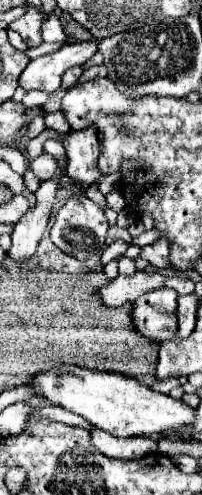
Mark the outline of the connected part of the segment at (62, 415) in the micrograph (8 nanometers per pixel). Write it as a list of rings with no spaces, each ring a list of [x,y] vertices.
[[[58,406],[44,407],[40,410],[34,410],[32,413],[34,418],[48,418],[56,422],[62,422],[70,426],[83,427],[88,431],[92,431],[94,427],[80,415],[62,409]]]

